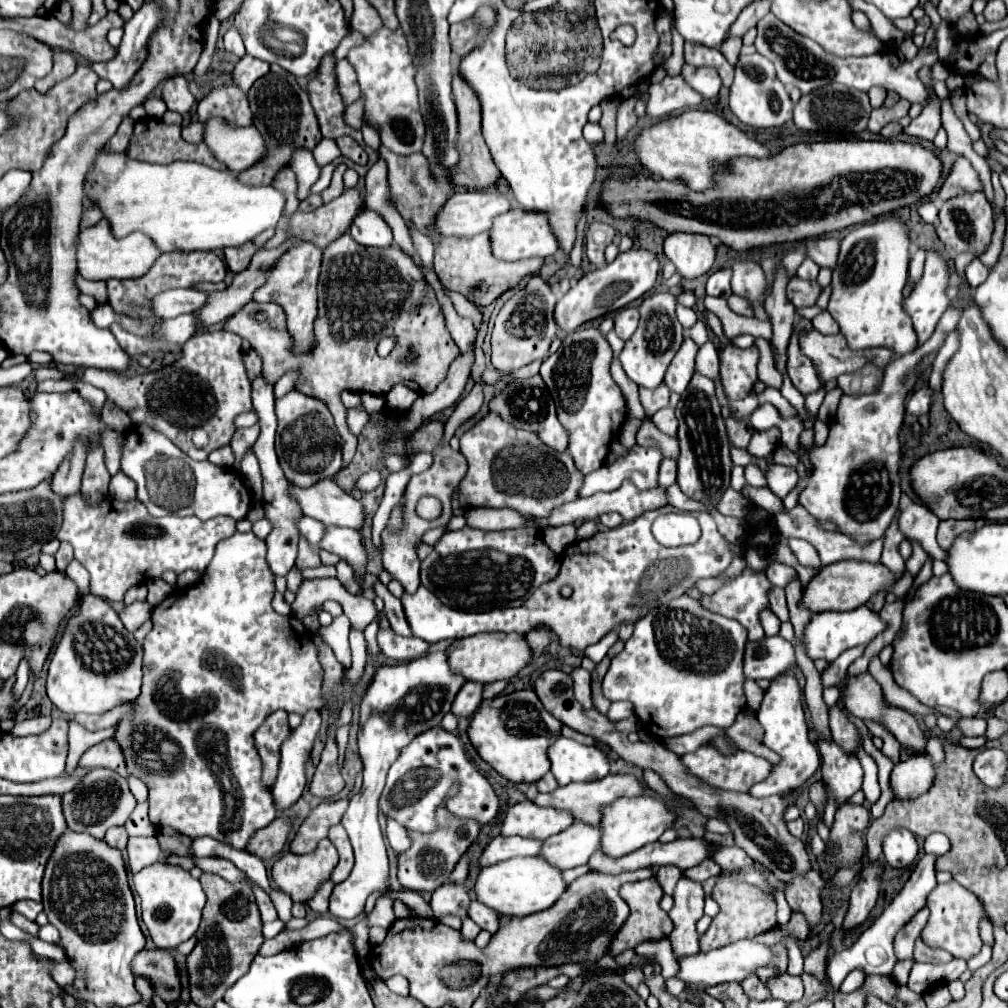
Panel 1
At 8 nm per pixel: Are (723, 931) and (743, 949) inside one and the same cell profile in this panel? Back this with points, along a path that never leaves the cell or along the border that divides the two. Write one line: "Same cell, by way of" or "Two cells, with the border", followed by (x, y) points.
Two cells, with the border (701, 951), (710, 951), (714, 948), (721, 948), (722, 946), (727, 946), (728, 944), (731, 944), (732, 942), (737, 942), (741, 939), (755, 939)

